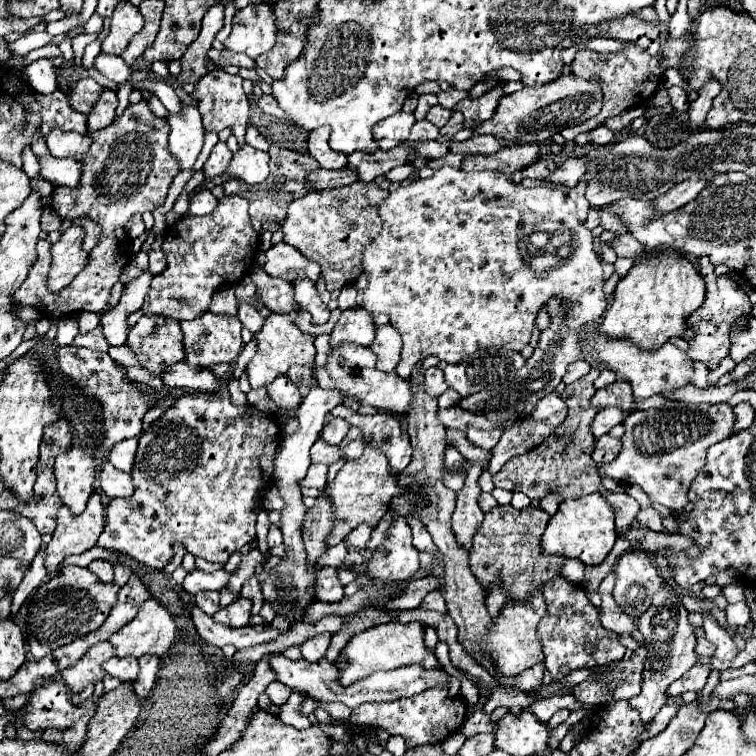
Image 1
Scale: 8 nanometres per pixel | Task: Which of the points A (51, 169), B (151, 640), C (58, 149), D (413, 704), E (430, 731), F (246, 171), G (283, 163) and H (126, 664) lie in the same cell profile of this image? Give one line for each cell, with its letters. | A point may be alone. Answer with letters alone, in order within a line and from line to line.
A
B
C
D E
F
G
H

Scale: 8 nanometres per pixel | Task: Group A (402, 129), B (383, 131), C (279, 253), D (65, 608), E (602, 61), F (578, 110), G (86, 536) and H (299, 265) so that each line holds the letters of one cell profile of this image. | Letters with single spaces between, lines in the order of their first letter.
A B
C H
D
E
F
G

